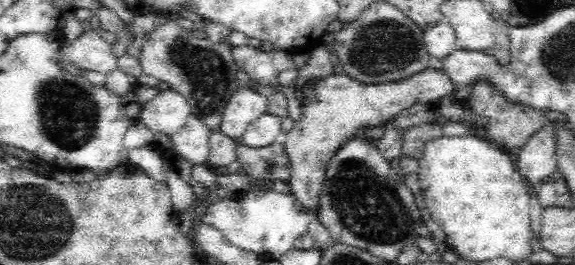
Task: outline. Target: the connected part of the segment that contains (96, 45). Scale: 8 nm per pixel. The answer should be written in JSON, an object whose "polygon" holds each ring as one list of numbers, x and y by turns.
{"polygon":[[86,29,72,45,64,45,58,51,60,67,62,61,72,63,76,69,96,71,104,75,110,75,114,69,118,69,118,57,114,57,112,45,102,41,94,29]]}

